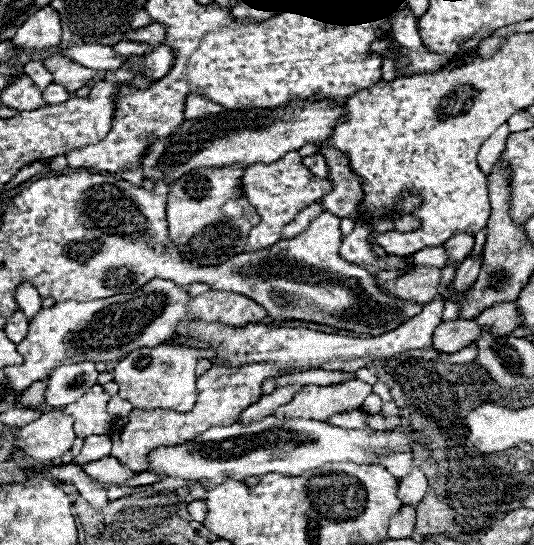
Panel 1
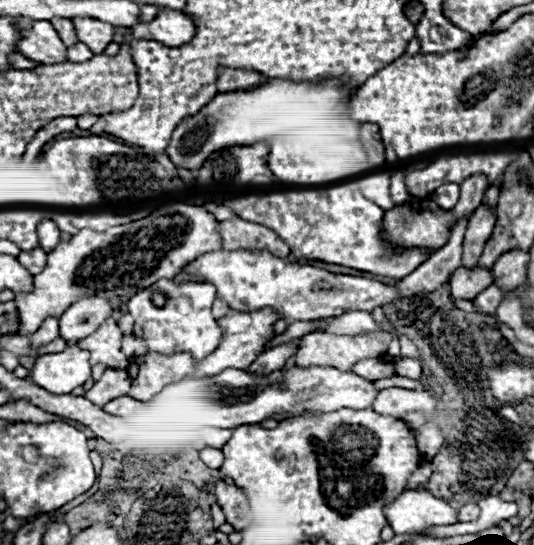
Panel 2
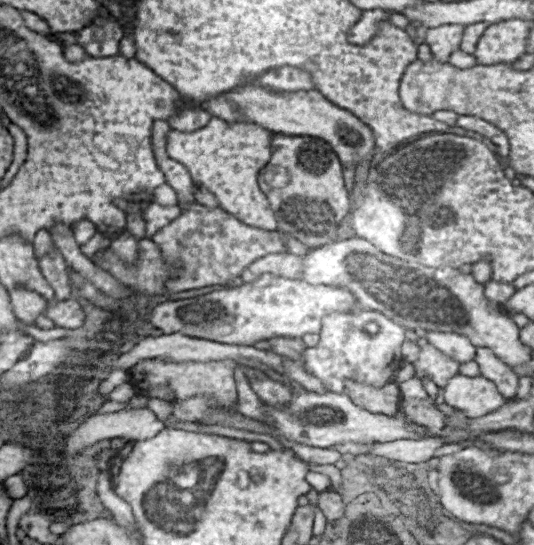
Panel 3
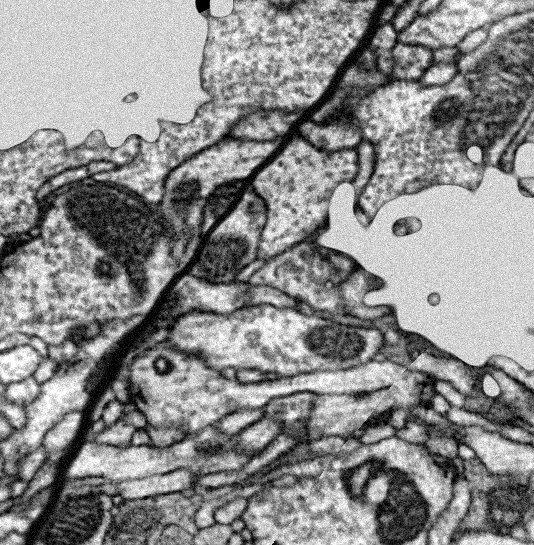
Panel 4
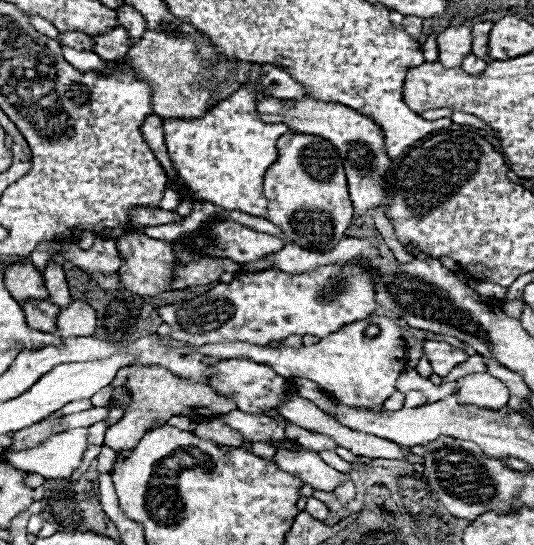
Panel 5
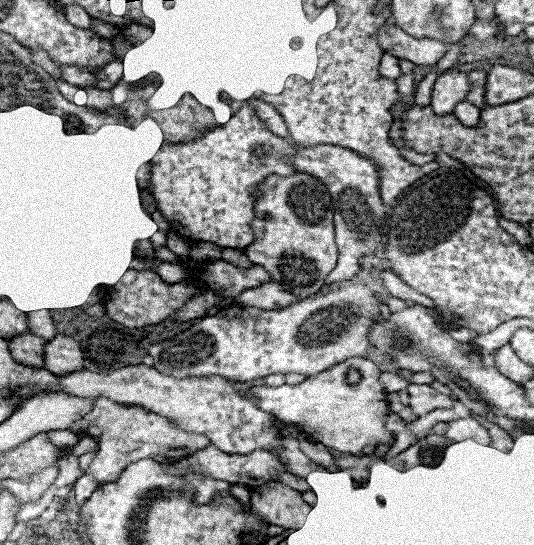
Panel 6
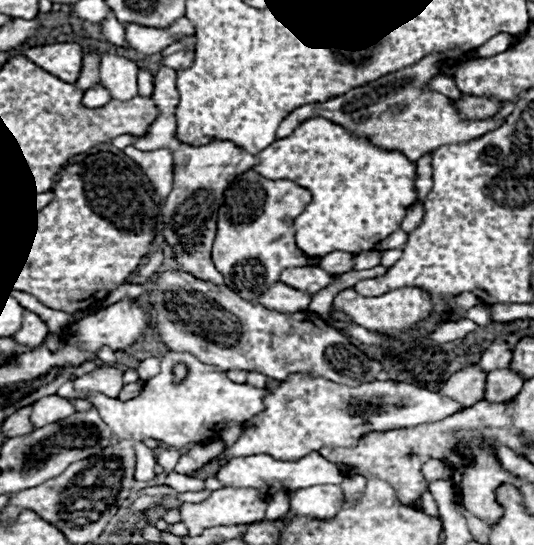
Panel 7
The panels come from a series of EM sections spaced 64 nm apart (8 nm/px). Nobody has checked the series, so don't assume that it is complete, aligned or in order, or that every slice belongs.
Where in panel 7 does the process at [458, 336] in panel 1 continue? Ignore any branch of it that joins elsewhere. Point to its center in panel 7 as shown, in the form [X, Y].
[467, 388]

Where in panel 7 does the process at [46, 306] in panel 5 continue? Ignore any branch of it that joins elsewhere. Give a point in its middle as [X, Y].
[502, 387]

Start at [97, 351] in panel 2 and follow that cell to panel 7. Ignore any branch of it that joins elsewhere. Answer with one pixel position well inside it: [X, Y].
[106, 381]

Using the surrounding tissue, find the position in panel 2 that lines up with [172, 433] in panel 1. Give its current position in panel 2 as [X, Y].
[190, 375]

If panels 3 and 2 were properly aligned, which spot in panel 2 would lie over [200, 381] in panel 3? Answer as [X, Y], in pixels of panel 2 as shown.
[332, 358]

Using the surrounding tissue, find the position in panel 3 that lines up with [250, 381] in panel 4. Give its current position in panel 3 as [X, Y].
[289, 348]

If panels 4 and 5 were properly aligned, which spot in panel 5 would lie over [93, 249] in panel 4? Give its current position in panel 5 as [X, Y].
[454, 196]

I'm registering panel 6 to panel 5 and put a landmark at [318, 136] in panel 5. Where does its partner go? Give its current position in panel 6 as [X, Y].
[306, 176]

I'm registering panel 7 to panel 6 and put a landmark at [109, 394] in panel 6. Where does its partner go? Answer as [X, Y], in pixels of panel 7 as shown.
[422, 415]

